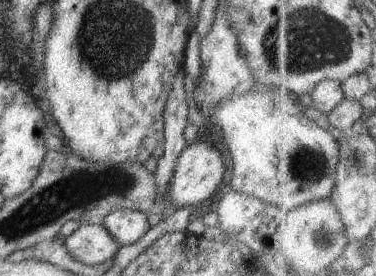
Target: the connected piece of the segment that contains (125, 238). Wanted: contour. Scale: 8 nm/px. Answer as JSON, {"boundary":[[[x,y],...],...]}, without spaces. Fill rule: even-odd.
{"boundary":[[[120,209],[108,213],[99,223],[118,245],[130,245],[149,229],[148,215],[135,210]]]}

